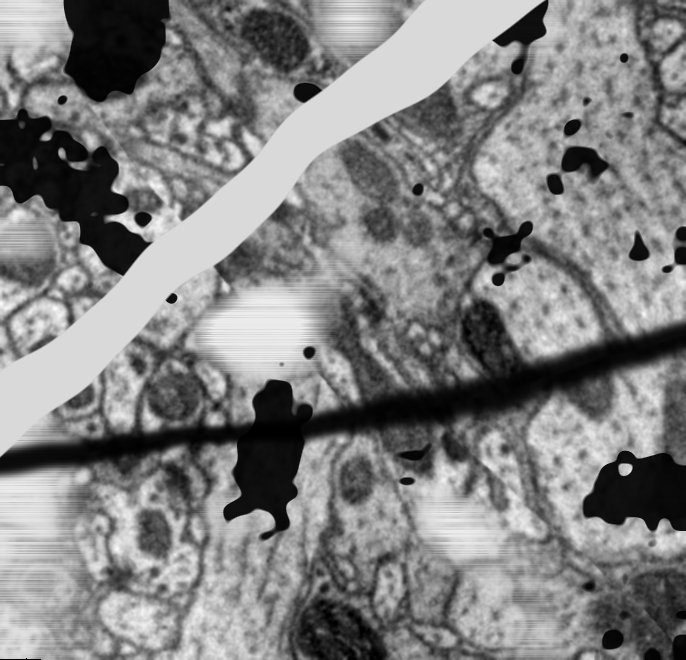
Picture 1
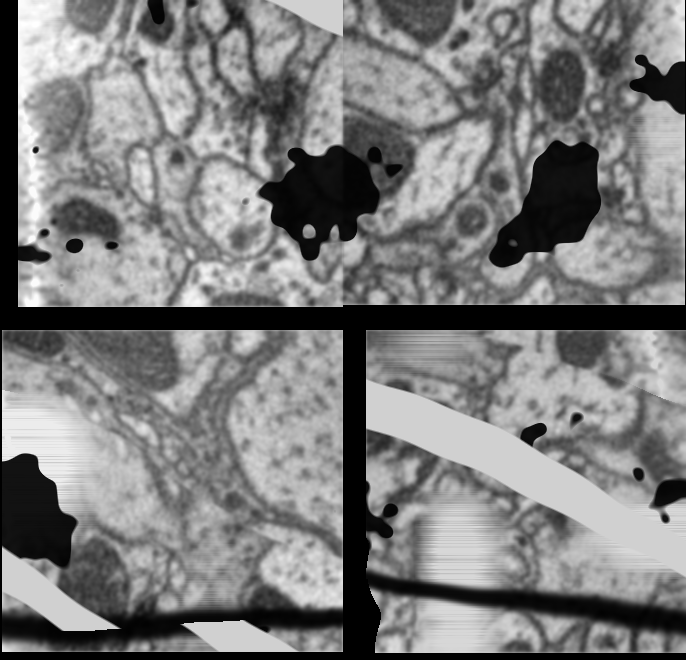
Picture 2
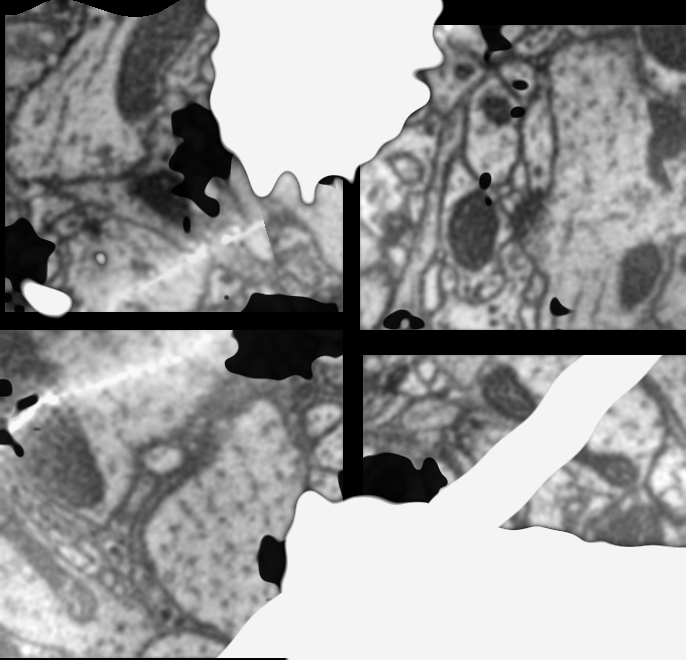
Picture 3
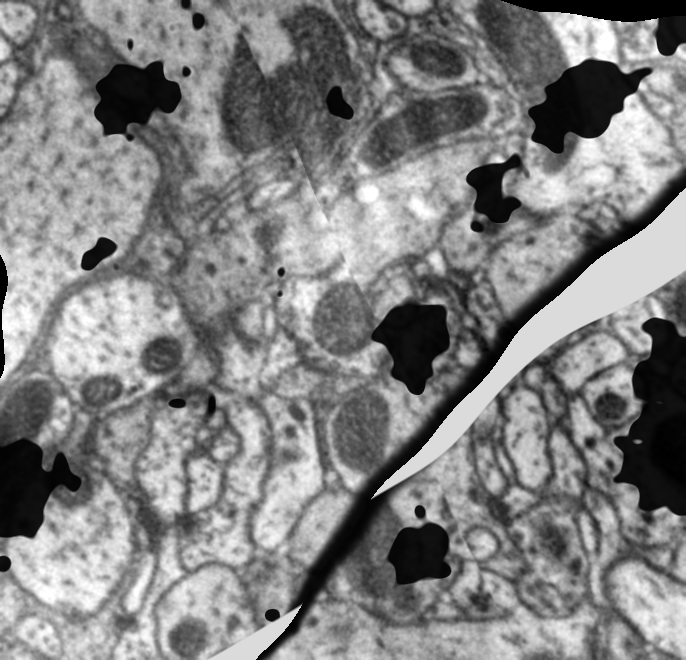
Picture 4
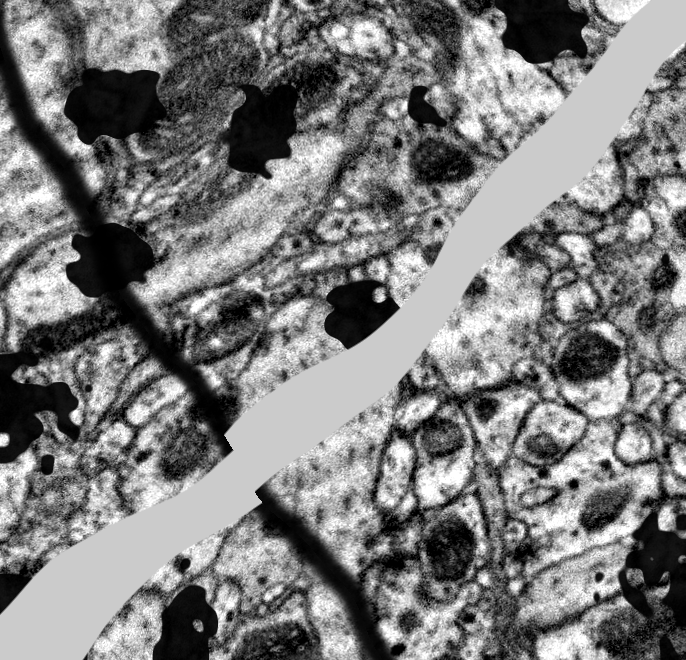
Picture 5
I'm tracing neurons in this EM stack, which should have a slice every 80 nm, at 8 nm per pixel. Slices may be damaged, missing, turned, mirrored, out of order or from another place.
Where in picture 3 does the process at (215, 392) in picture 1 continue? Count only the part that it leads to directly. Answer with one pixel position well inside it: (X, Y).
(520, 74)

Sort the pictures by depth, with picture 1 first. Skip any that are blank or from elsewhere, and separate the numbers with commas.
1, 5, 3, 2, 4

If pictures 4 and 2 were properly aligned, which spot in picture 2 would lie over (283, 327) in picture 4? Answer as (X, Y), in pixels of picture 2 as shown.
(157, 593)

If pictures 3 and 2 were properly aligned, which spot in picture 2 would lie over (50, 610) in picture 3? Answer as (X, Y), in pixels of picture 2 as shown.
(151, 507)

